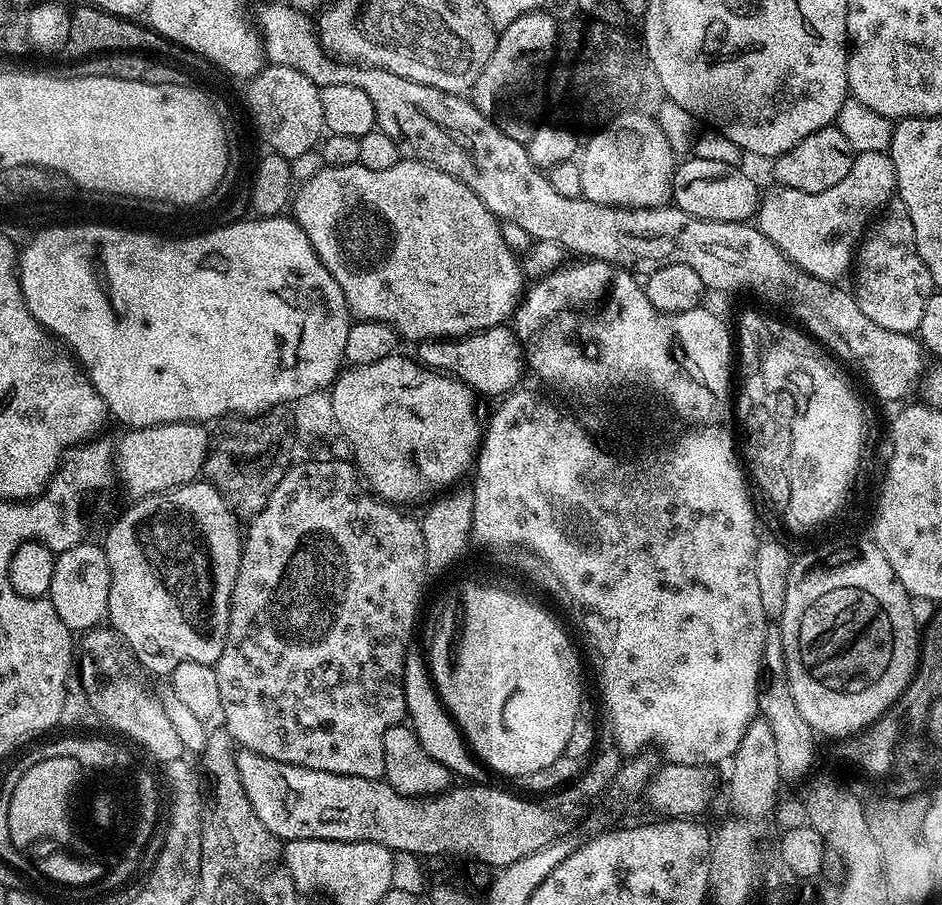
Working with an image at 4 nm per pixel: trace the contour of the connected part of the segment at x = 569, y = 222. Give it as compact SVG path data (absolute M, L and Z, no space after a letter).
M287 2L262 5L256 12L256 20L260 23L258 32L262 37L265 57L273 64L290 66L298 70L298 74L306 74L310 82L321 86L353 84L366 90L370 102L374 102L376 128L397 140L396 145L401 157L420 160L458 178L458 182L470 186L470 190L474 190L474 194L482 198L484 205L495 214L497 220L515 222L517 226L523 226L533 241L558 242L569 253L577 252L580 255L577 257L601 260L633 274L647 274L661 266L690 266L690 270L694 270L694 274L702 278L705 289L711 291L712 288L716 292L752 291L765 296L768 300L780 300L783 296L789 296L800 304L813 304L817 314L840 335L841 342L848 347L849 354L864 371L865 382L872 387L873 394L880 400L902 399L915 378L917 381L921 375L920 366L926 352L915 335L886 330L878 326L878 322L870 322L870 318L862 314L855 295L847 287L836 288L840 286L819 280L811 273L804 272L789 260L781 248L770 242L770 238L766 238L766 234L762 234L755 223L703 220L694 218L675 206L615 208L609 204L590 202L583 196L565 198L563 194L556 193L554 186L550 186L547 175L537 168L534 162L530 162L527 147L521 141L510 138L510 134L503 132L493 117L483 116L472 105L471 99L454 92L443 92L422 82L414 82L385 68L361 66L356 62L333 58L321 44L317 29L308 18L310 18L308 12L299 12L297 8L291 8Z

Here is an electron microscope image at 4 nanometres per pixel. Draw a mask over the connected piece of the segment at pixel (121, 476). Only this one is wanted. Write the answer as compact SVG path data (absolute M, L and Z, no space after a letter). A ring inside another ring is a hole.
M203 423L199 424L155 424L149 428L133 428L125 431L120 445L114 448L114 476L132 498L152 496L156 492L171 492L184 484L193 483L203 473L204 460L208 457L210 432Z

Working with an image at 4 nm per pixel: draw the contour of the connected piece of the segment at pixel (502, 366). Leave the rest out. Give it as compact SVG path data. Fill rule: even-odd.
M508 326L485 328L482 332L473 332L471 336L426 340L419 348L418 359L424 367L455 376L481 397L500 398L513 391L519 385L516 383L520 380L520 371L526 368L520 340Z

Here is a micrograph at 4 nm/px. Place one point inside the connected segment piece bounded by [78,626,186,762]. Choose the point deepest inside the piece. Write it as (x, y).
(112, 691)

